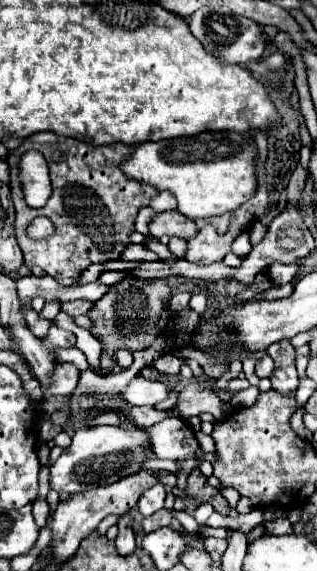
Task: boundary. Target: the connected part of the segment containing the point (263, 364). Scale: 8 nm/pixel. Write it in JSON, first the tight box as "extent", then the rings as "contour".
{"extent":[256,355,274,377],"contour":[[[264,355],[264,357],[260,357],[256,361],[256,375],[258,377],[270,377],[272,371],[274,371],[274,363],[272,363],[272,359],[268,355]]]}

